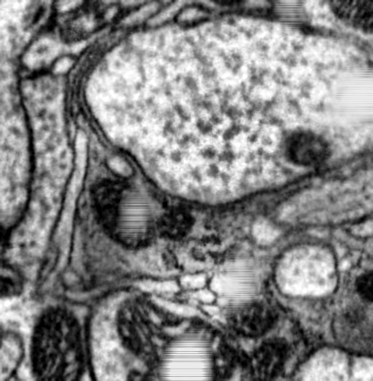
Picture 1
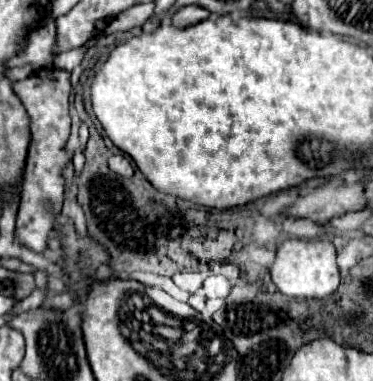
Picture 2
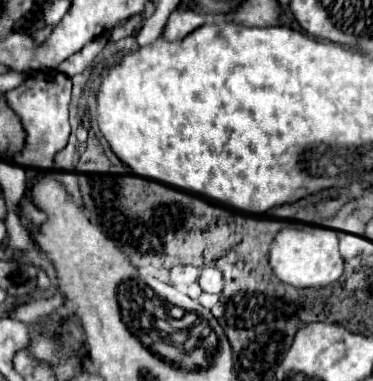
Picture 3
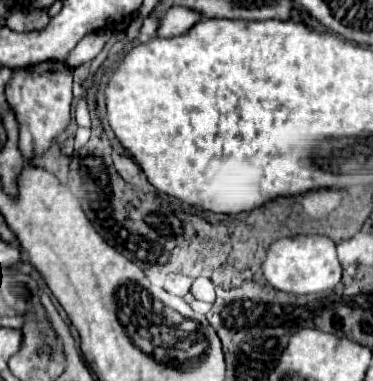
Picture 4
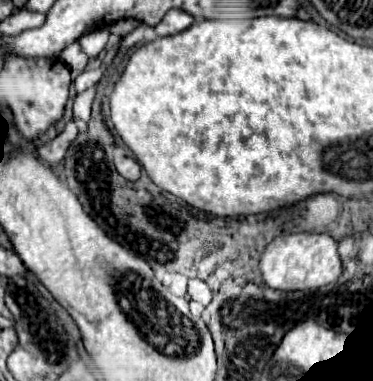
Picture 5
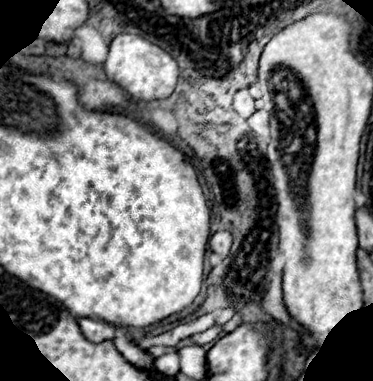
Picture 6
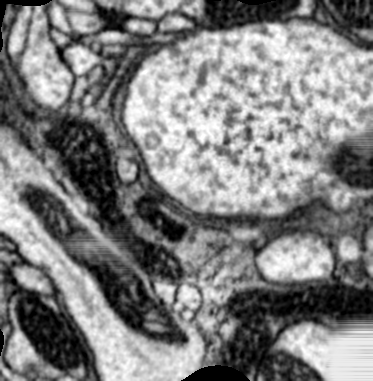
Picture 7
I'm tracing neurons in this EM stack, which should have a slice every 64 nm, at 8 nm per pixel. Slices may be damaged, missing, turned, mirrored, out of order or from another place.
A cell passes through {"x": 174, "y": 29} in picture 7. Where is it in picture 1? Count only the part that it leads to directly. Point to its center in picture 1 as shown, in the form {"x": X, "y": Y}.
{"x": 190, "y": 15}

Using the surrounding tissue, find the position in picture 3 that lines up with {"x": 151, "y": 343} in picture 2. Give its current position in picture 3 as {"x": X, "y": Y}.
{"x": 153, "y": 334}

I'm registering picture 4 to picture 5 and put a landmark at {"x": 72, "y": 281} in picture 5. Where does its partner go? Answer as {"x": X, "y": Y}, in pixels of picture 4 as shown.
{"x": 71, "y": 281}

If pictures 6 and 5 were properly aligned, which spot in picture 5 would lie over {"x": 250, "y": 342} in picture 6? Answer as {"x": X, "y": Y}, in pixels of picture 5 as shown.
{"x": 42, "y": 105}

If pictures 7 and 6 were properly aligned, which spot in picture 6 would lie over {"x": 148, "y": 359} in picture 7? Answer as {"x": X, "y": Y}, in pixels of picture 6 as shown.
{"x": 319, "y": 80}

